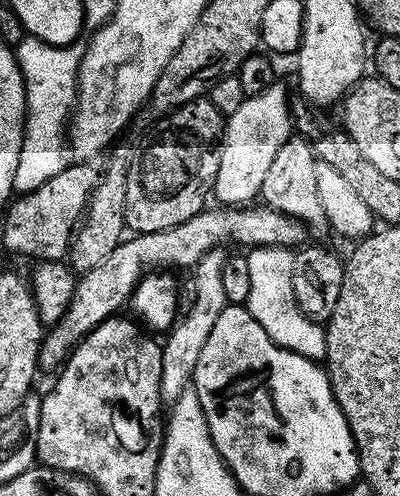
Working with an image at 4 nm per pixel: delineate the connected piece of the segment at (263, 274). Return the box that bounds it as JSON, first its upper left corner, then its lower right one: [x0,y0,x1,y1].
[247,247,327,361]

